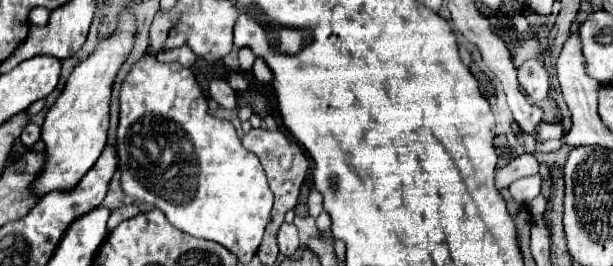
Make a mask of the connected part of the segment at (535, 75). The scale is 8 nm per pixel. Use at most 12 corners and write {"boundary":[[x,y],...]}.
{"boundary":[[526,61],[518,81],[534,103],[546,99],[550,83],[546,67]]}

